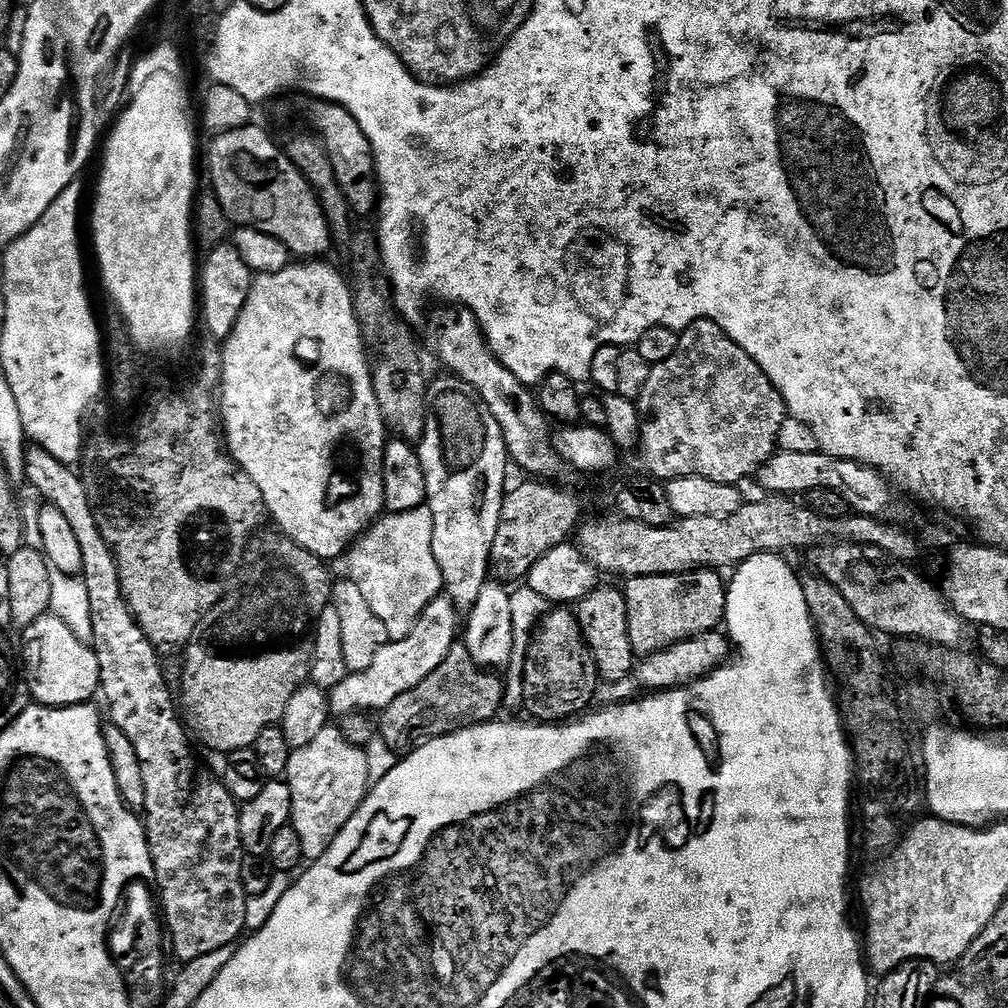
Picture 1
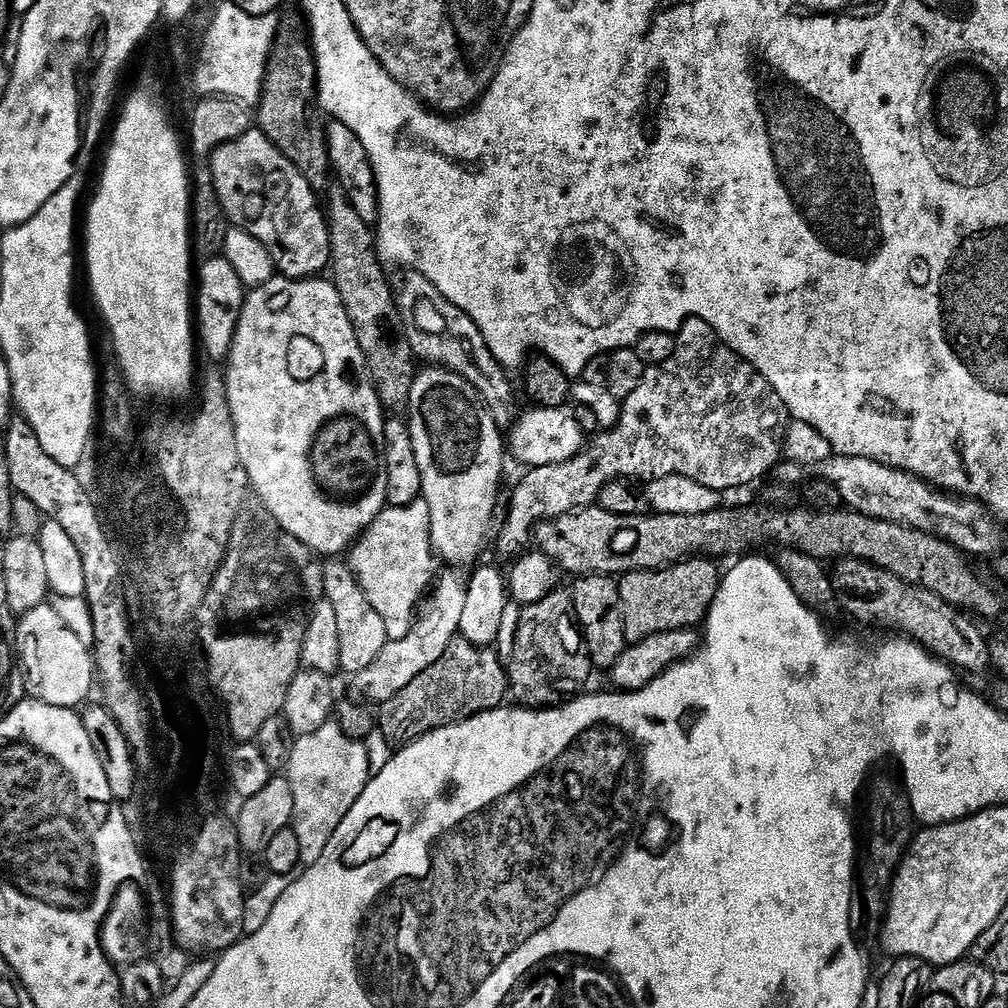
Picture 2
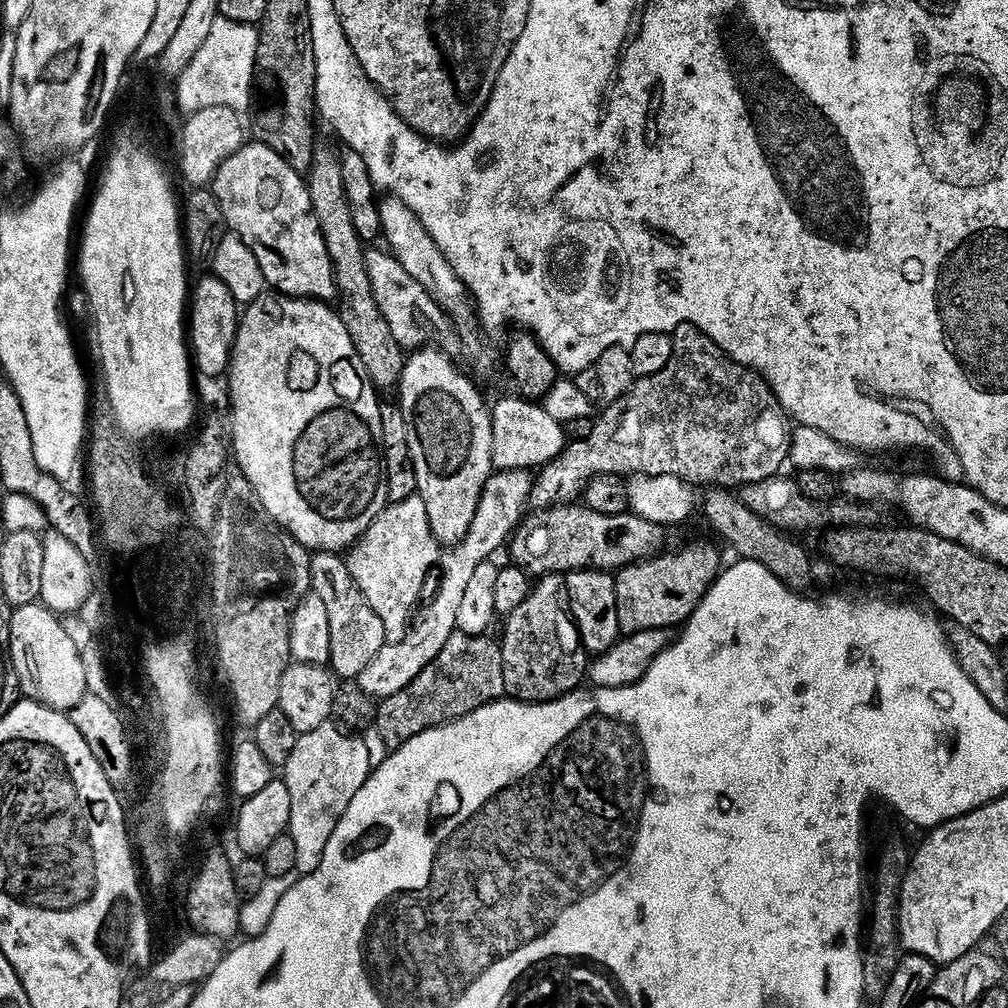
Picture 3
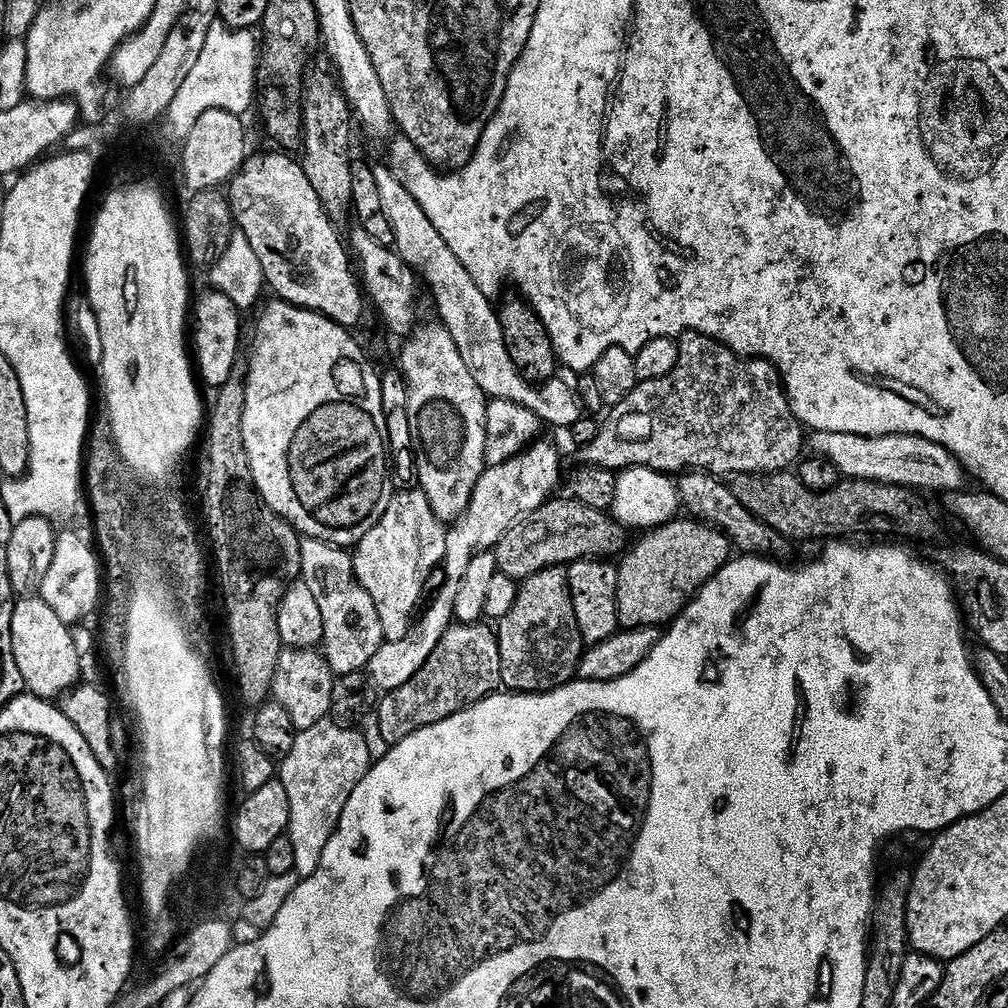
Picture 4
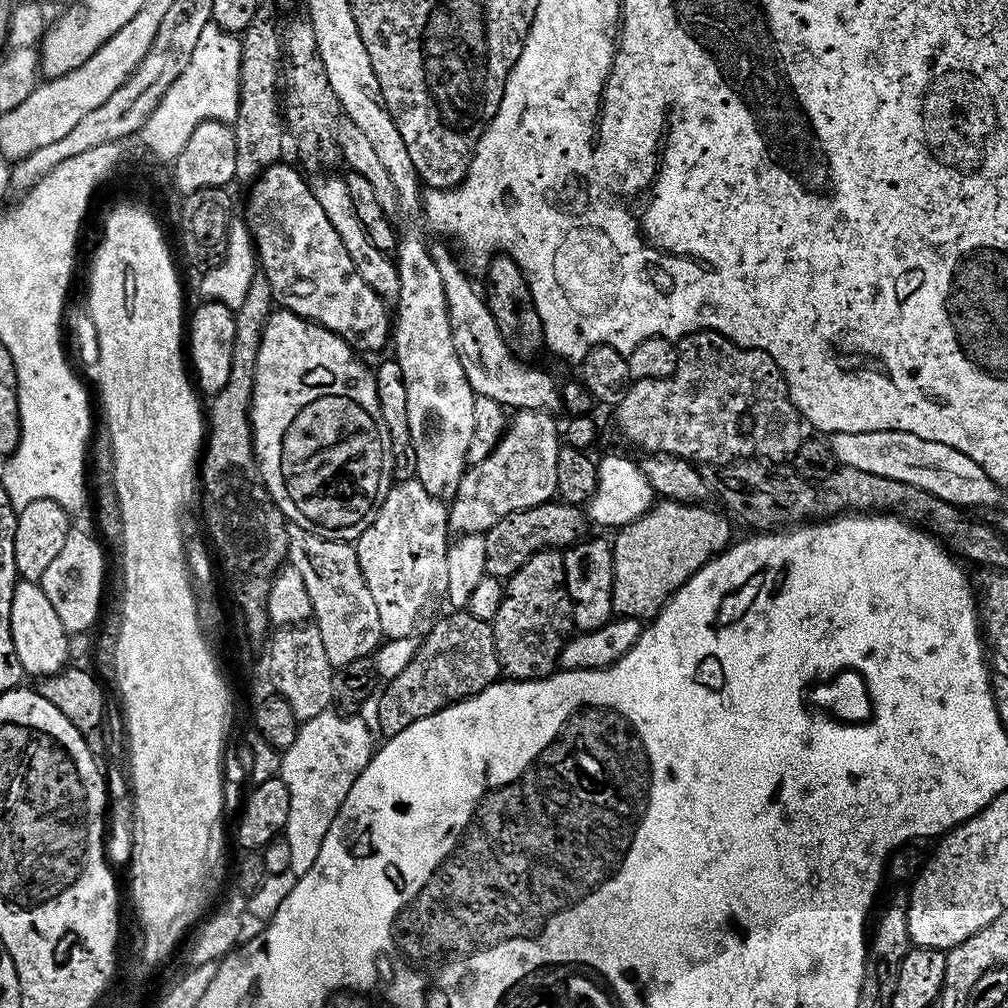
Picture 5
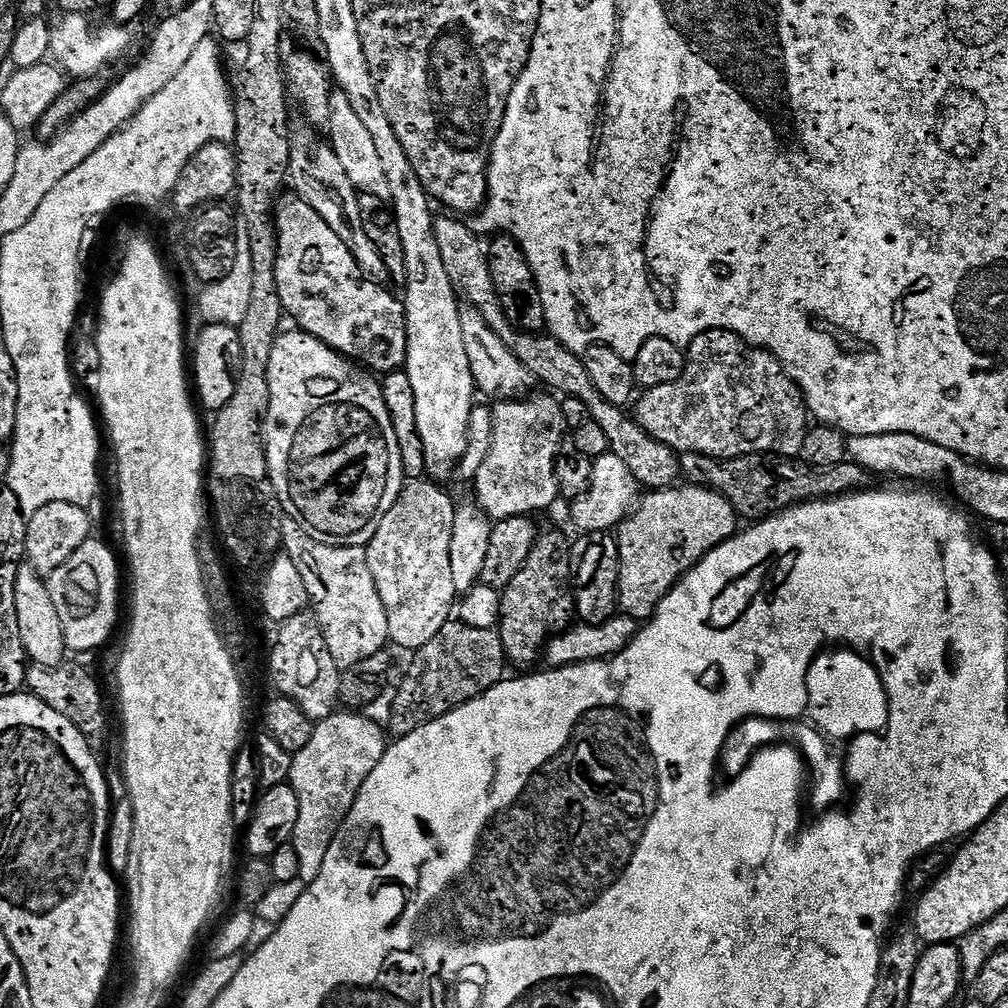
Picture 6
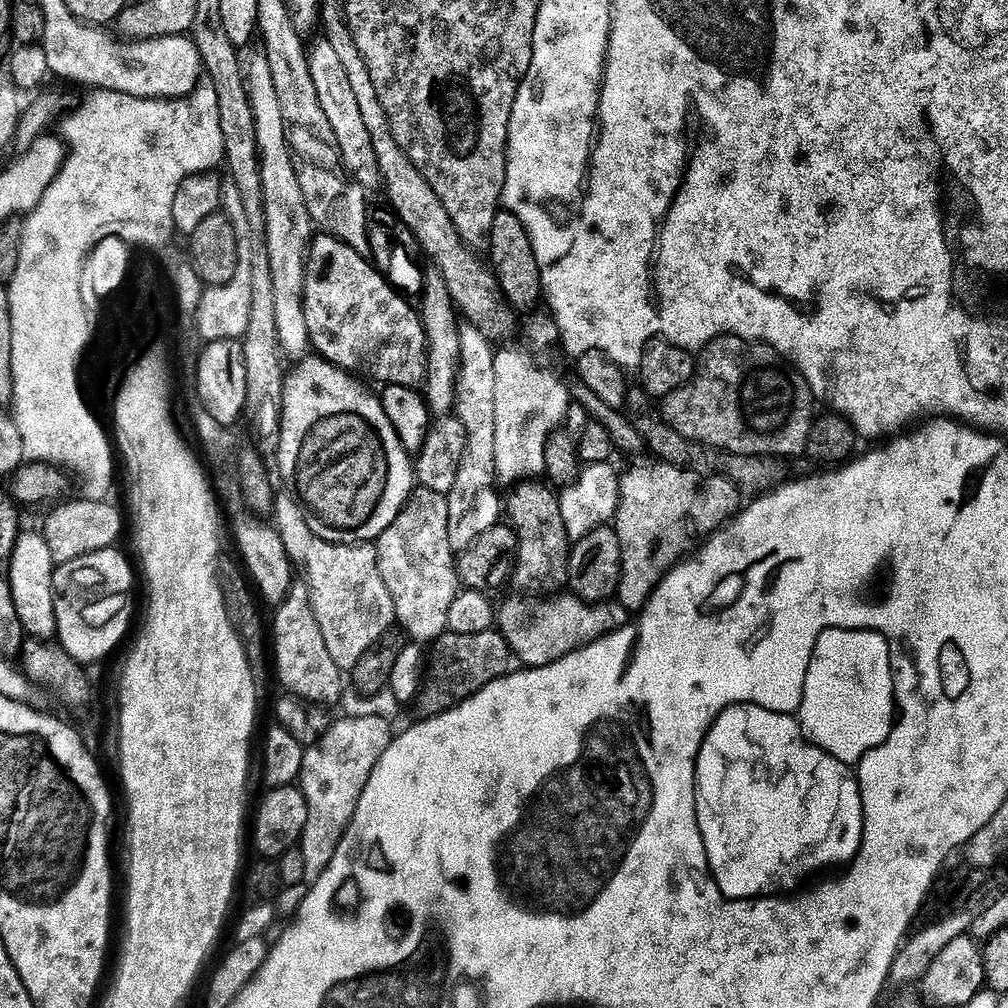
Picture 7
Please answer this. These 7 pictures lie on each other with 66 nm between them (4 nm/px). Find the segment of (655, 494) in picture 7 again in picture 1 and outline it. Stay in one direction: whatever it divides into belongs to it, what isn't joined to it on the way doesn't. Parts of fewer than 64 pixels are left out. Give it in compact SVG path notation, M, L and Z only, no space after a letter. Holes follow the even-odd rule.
M684 570L674 576L634 576L623 589L626 598L626 622L630 630L630 646L637 657L649 656L659 648L668 648L703 632L721 627L724 618L726 580L716 570Z

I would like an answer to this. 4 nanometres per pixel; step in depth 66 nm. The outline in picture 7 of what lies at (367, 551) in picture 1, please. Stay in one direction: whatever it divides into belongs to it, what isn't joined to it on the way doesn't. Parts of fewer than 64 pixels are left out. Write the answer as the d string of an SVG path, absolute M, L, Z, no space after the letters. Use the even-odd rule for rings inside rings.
M417 487L408 497L408 503L394 518L390 527L375 541L376 559L380 562L380 574L396 611L395 623L409 636L408 640L420 646L428 646L448 632L450 602L461 591L458 560L448 541L448 498L428 488Z

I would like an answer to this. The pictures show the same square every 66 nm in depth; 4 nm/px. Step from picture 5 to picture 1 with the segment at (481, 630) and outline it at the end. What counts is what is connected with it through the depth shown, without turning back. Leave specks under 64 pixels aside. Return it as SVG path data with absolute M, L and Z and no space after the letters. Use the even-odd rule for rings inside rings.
M453 643L438 670L422 678L406 694L398 694L390 706L382 709L378 716L379 739L384 739L386 747L404 754L437 736L448 736L460 728L493 719L504 700L504 684L496 676L495 671L476 664L463 643Z

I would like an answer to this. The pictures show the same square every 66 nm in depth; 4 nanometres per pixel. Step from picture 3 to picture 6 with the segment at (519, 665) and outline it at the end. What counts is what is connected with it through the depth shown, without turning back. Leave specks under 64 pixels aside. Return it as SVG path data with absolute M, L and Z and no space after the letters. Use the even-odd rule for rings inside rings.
M541 531L537 535L534 546L528 554L528 562L521 568L508 587L503 589L500 598L500 623L498 631L502 638L504 655L516 664L528 664L532 659L541 655L546 641L553 634L569 627L574 616L574 597L572 594L572 550L570 540L560 532Z

